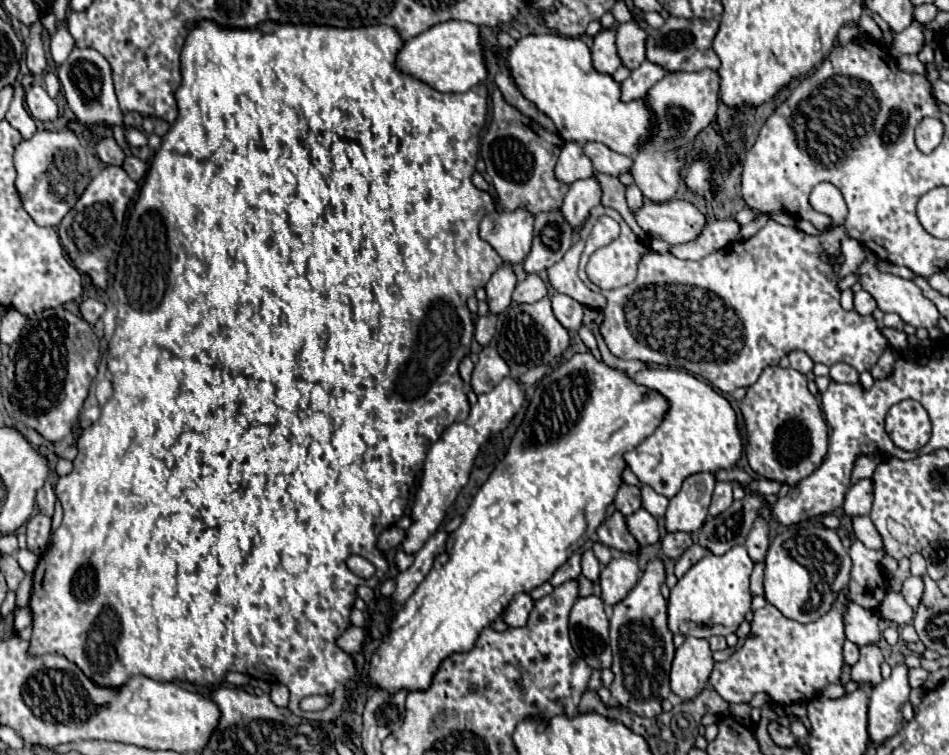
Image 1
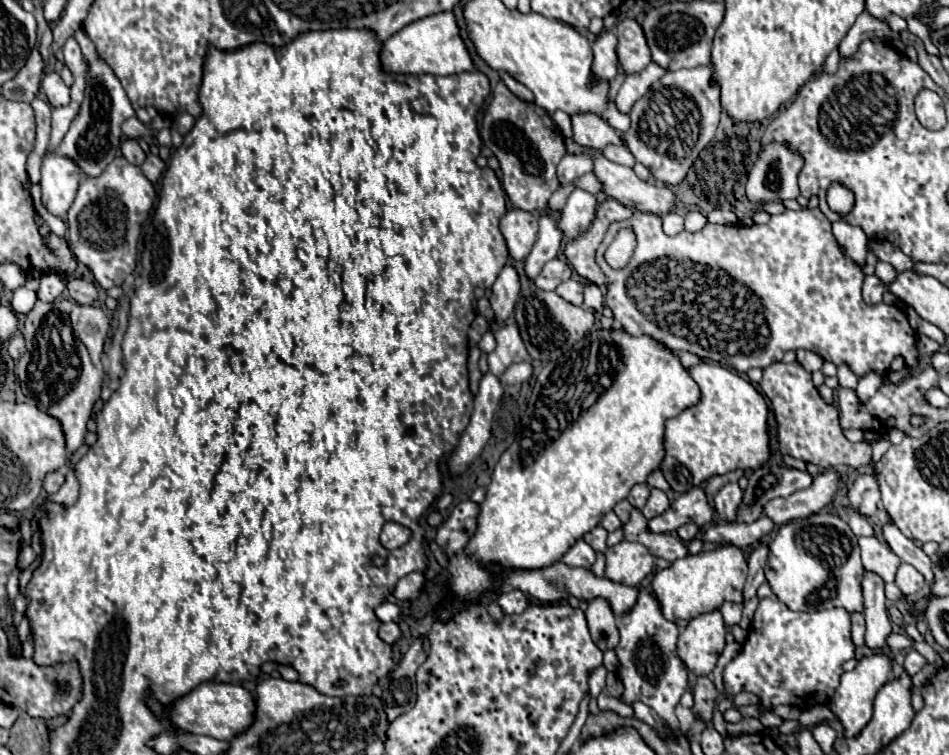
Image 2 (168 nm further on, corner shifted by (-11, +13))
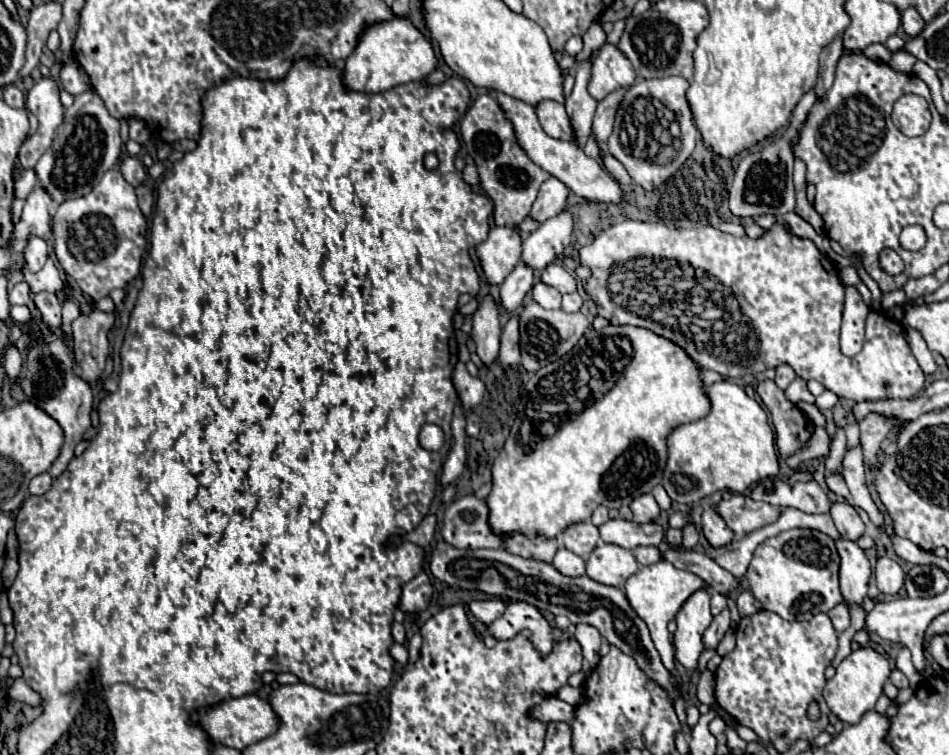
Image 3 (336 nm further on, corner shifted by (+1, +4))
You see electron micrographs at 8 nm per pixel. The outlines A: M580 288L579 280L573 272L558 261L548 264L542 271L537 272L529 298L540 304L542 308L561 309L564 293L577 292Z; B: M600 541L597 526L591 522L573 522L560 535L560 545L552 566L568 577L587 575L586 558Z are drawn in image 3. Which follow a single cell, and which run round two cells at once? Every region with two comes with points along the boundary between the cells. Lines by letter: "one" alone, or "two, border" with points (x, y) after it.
A: two, border (537, 278), (553, 286), (563, 294)
B: two, border (560, 544), (573, 551), (585, 558)

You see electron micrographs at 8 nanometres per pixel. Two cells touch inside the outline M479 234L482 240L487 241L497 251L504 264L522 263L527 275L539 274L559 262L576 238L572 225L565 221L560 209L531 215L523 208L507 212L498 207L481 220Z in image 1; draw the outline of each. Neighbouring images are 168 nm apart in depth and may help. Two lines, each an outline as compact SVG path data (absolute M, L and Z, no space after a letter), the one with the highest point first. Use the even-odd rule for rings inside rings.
M497 208L493 213L487 214L480 223L480 236L488 242L492 248L501 256L504 264L520 264L531 251L534 232L534 215L523 208L513 209L507 212Z
M560 209L535 214L531 251L522 262L523 270L527 275L546 271L563 258L575 238L572 225L565 221Z

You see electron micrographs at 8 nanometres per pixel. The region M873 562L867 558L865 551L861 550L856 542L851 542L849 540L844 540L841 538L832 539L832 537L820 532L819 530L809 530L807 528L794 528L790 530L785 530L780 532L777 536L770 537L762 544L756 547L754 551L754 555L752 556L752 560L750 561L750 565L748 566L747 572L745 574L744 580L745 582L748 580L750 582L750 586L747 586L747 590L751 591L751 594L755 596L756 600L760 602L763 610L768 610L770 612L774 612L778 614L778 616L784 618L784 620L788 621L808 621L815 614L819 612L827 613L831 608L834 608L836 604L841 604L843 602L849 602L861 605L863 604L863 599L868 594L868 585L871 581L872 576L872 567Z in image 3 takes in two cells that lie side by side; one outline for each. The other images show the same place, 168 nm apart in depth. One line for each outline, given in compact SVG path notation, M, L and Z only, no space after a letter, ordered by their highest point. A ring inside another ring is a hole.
M794 528L790 530L785 530L780 532L777 536L770 537L762 544L756 547L754 551L754 555L752 556L752 560L750 561L750 565L748 566L747 572L745 574L744 580L745 582L748 580L750 582L750 586L747 586L747 590L751 591L751 594L755 596L756 600L760 602L763 610L768 610L770 612L774 612L778 614L778 616L784 618L784 620L788 621L808 621L815 614L819 612L827 613L831 608L834 608L836 604L841 604L844 602L844 597L842 597L842 593L839 587L839 568L840 568L840 555L837 555L837 551L835 548L835 544L833 542L832 537L820 532L819 530L809 530L807 528Z
M833 539L837 555L840 555L839 587L844 602L861 605L868 594L873 562L867 558L856 542Z

